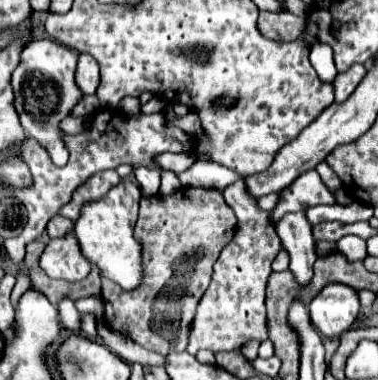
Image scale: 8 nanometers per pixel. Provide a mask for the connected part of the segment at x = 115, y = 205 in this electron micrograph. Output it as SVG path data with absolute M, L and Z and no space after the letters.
M119 181L101 201L89 201L83 205L79 219L75 221L75 235L79 239L85 257L99 265L101 273L123 289L135 289L141 283L141 247L133 239L133 227L137 221L141 191L133 181Z

